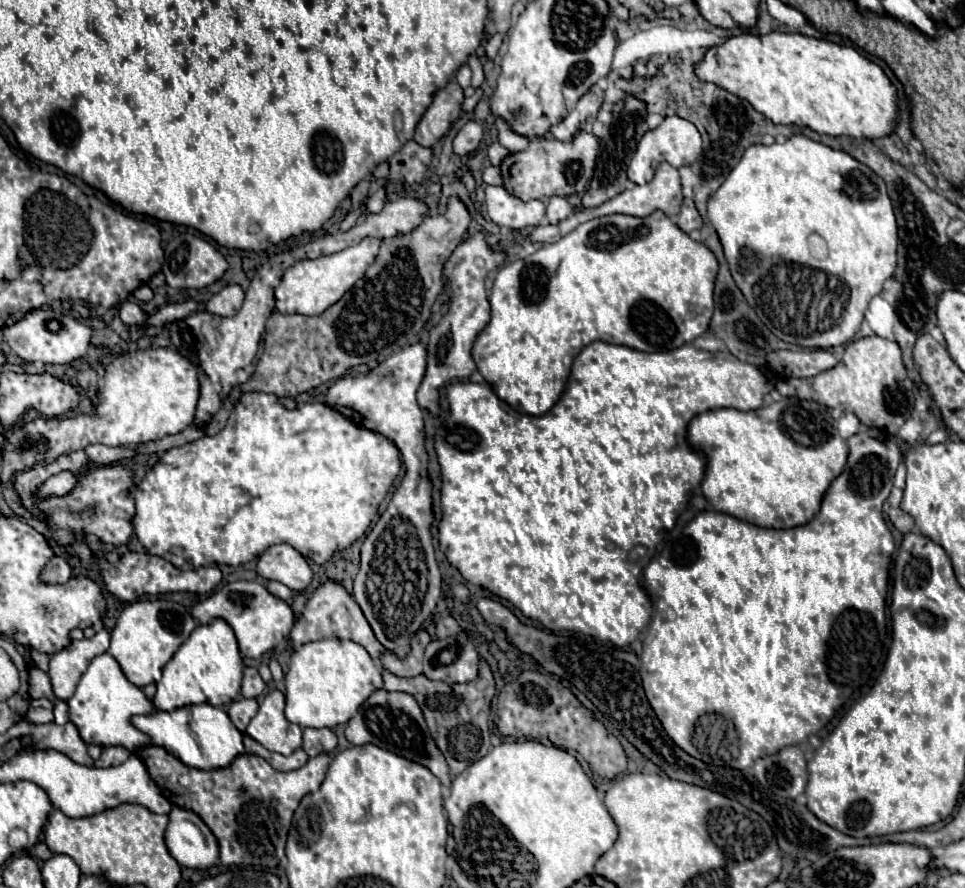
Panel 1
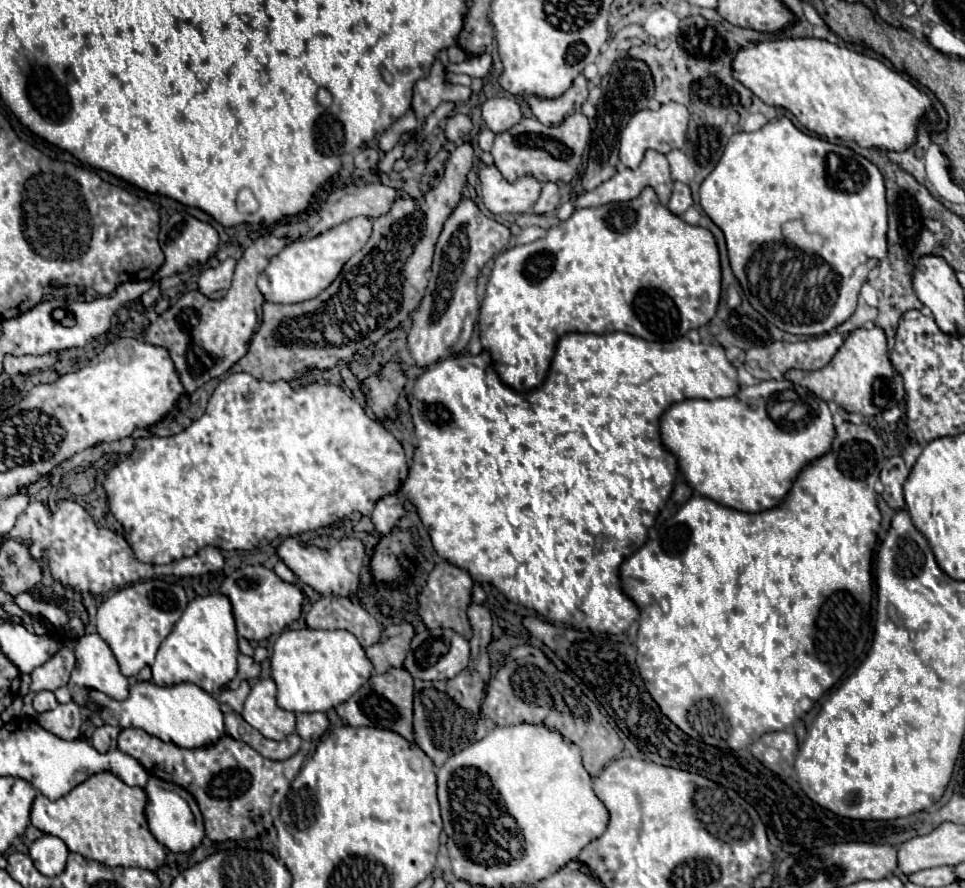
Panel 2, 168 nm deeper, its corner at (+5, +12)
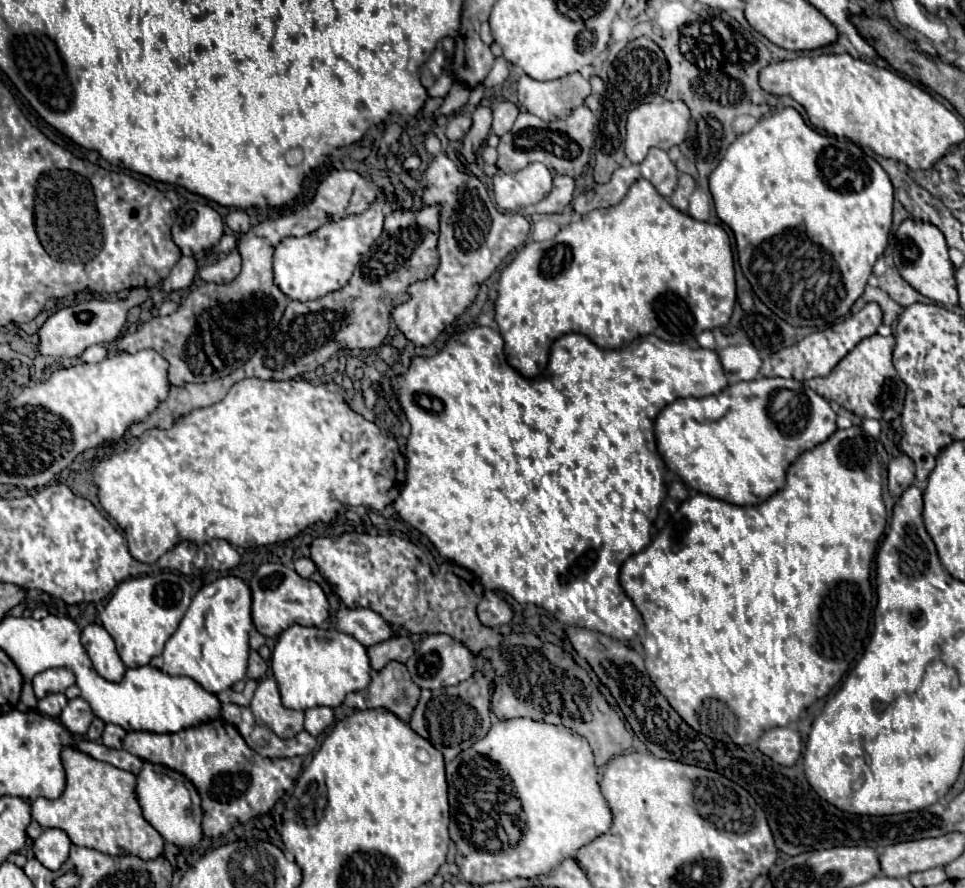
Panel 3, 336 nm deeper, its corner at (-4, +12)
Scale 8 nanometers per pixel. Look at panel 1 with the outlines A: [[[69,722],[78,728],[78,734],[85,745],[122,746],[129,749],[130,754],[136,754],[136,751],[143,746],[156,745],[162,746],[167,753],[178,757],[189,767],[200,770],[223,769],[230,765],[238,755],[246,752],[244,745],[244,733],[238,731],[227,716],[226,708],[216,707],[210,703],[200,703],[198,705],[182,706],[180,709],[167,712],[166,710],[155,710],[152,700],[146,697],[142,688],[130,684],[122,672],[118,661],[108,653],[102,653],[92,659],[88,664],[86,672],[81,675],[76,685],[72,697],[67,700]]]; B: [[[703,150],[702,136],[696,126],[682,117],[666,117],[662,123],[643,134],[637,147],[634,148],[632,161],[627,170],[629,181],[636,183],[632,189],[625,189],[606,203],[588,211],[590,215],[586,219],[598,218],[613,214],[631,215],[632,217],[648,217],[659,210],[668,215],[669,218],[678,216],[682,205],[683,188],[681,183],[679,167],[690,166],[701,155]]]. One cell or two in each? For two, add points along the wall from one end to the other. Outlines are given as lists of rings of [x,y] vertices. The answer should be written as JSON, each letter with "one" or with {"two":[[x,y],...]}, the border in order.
{"A":{"two":[[155,711],[136,714],[130,720],[153,743]]},"B":{"two":[[677,168],[667,161],[663,161],[655,169],[655,173],[650,180],[636,185]]}}

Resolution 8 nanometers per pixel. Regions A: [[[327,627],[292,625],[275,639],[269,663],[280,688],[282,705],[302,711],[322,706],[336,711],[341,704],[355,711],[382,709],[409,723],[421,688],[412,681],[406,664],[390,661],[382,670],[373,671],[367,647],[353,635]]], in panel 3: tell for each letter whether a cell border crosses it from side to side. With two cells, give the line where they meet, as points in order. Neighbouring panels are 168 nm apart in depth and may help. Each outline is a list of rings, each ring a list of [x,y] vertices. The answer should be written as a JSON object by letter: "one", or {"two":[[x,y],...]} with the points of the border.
{"A":{"two":[[373,671],[370,674],[370,682],[361,690],[351,692],[342,701],[343,703]]}}

